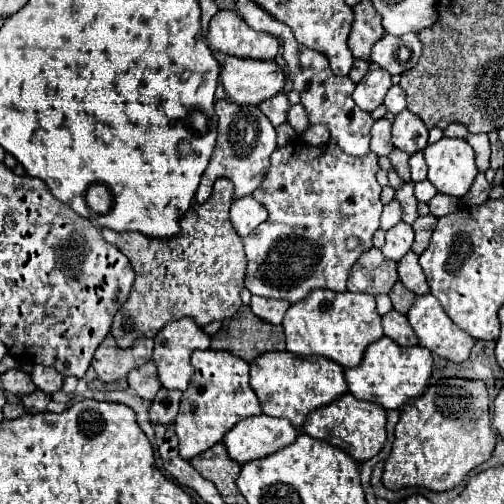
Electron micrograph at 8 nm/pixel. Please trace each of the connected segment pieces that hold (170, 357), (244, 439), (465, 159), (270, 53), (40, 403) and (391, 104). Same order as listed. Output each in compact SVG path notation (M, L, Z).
M191 318L173 320L167 326L163 326L163 330L159 330L159 334L155 336L155 350L153 350L153 362L159 368L159 378L161 378L163 388L187 390L191 374L193 374L193 366L189 362L191 354L195 350L207 350L207 348L209 348L209 336Z
M261 414L235 424L223 438L223 444L235 462L245 464L289 446L297 436L299 430L285 418L271 418Z
M441 138L429 144L423 154L429 166L429 182L439 194L461 198L469 192L479 170L475 166L475 152L465 140Z
M219 10L211 18L207 42L213 50L237 58L273 60L279 52L279 40L275 36L253 30L235 10Z
M35 390L31 394L25 394L21 400L23 400L23 406L25 406L27 412L37 414L37 412L45 412L47 410L47 404L49 404L51 396L41 392L41 390Z
M391 86L391 90L387 92L385 96L385 106L389 112L393 114L399 114L401 110L407 108L407 102L405 102L405 92L401 86Z

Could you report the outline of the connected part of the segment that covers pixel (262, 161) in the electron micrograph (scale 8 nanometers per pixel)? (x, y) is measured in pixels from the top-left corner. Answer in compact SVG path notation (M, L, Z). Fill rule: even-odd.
M223 98L215 104L215 112L219 118L219 136L217 136L217 146L213 150L211 162L201 178L201 186L195 196L199 204L203 204L211 196L213 182L217 178L229 178L235 184L235 198L253 194L253 190L263 182L263 178L269 170L271 152L277 148L275 126L259 110L259 106L255 106L255 104L241 106L241 104L235 104L227 98Z

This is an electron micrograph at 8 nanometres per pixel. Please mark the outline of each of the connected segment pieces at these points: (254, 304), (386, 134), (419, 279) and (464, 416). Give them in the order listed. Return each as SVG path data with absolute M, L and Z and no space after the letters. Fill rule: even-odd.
M253 296L251 298L251 310L257 318L273 324L273 326L279 326L285 312L287 312L289 304L283 302L283 300L271 300L271 298L259 298L259 296Z
M381 118L371 128L371 152L375 152L377 156L389 156L393 148L391 122L387 118Z
M407 252L399 262L399 280L415 294L427 294L429 284L423 268L419 266L419 256L415 252Z
M447 378L429 386L423 396L401 410L393 450L385 462L381 480L389 490L421 486L445 492L459 486L473 468L487 462L493 448L495 432L485 384L481 380Z

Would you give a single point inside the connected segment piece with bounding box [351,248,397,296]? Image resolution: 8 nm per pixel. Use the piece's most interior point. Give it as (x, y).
(381, 274)

